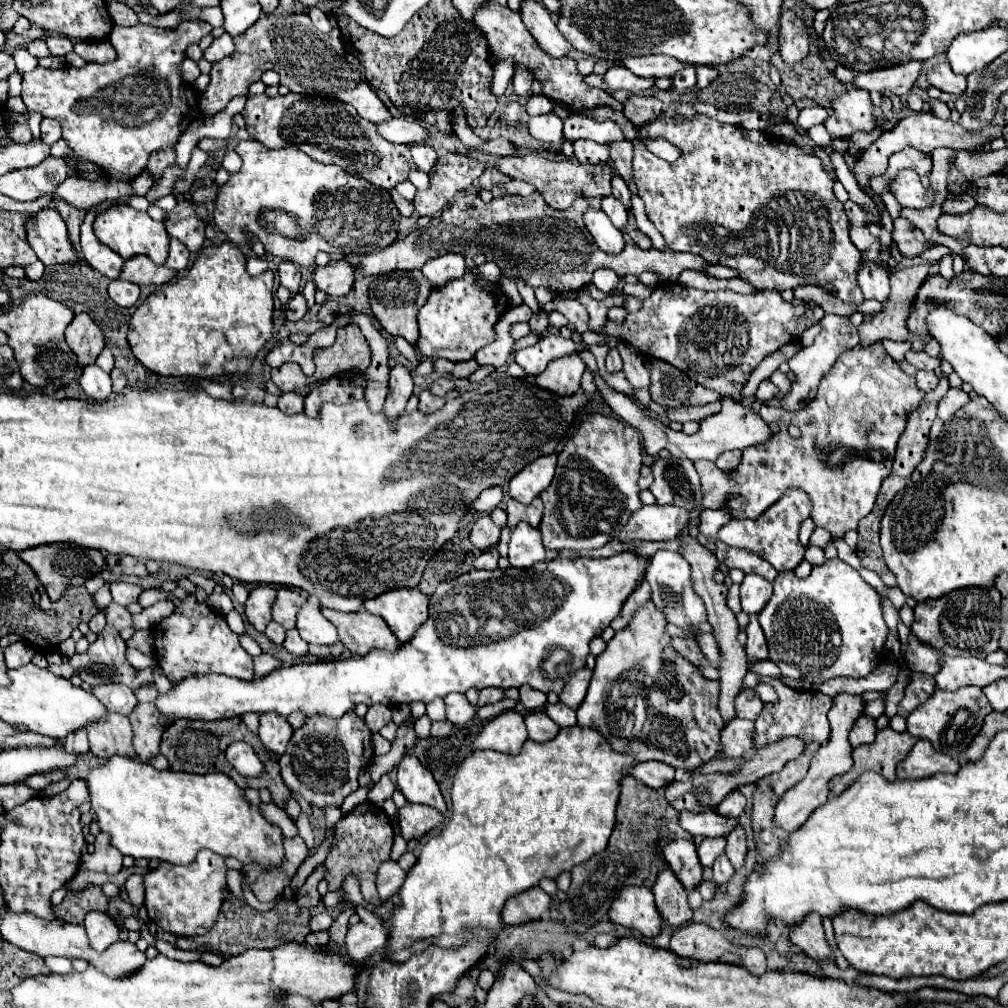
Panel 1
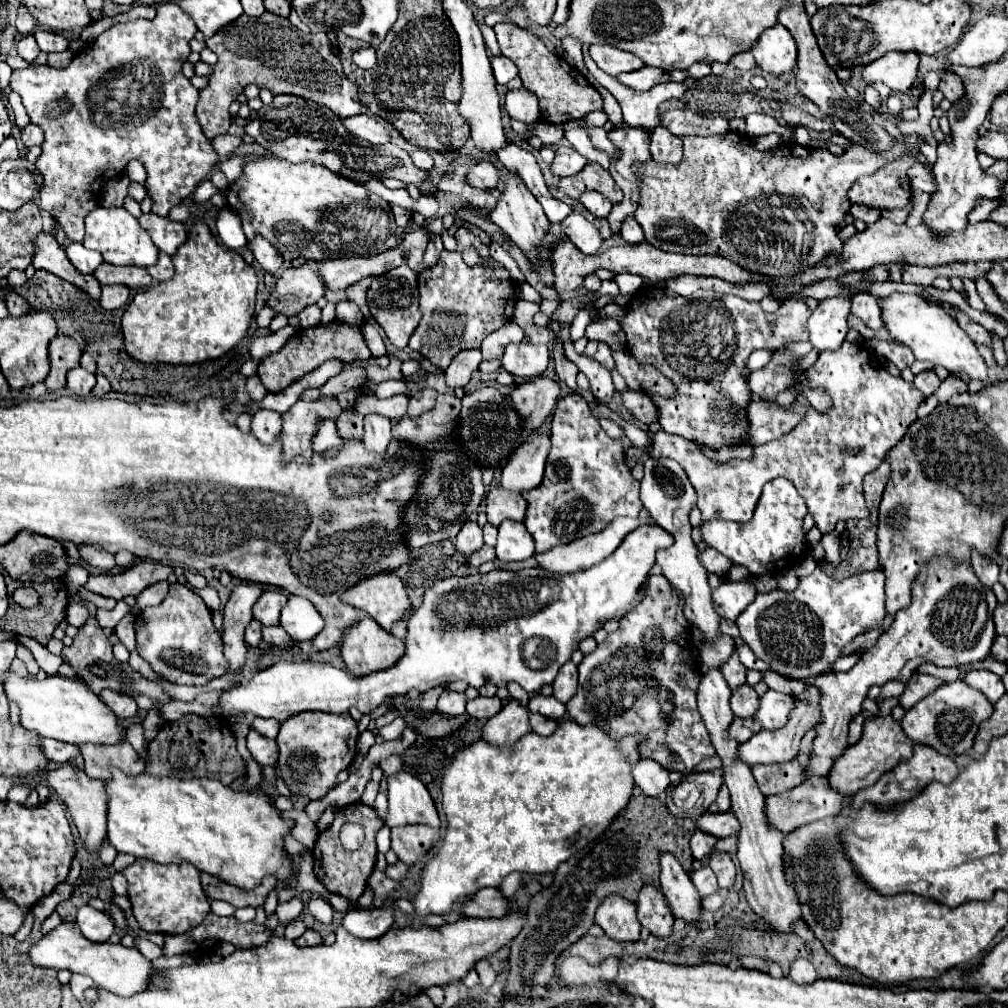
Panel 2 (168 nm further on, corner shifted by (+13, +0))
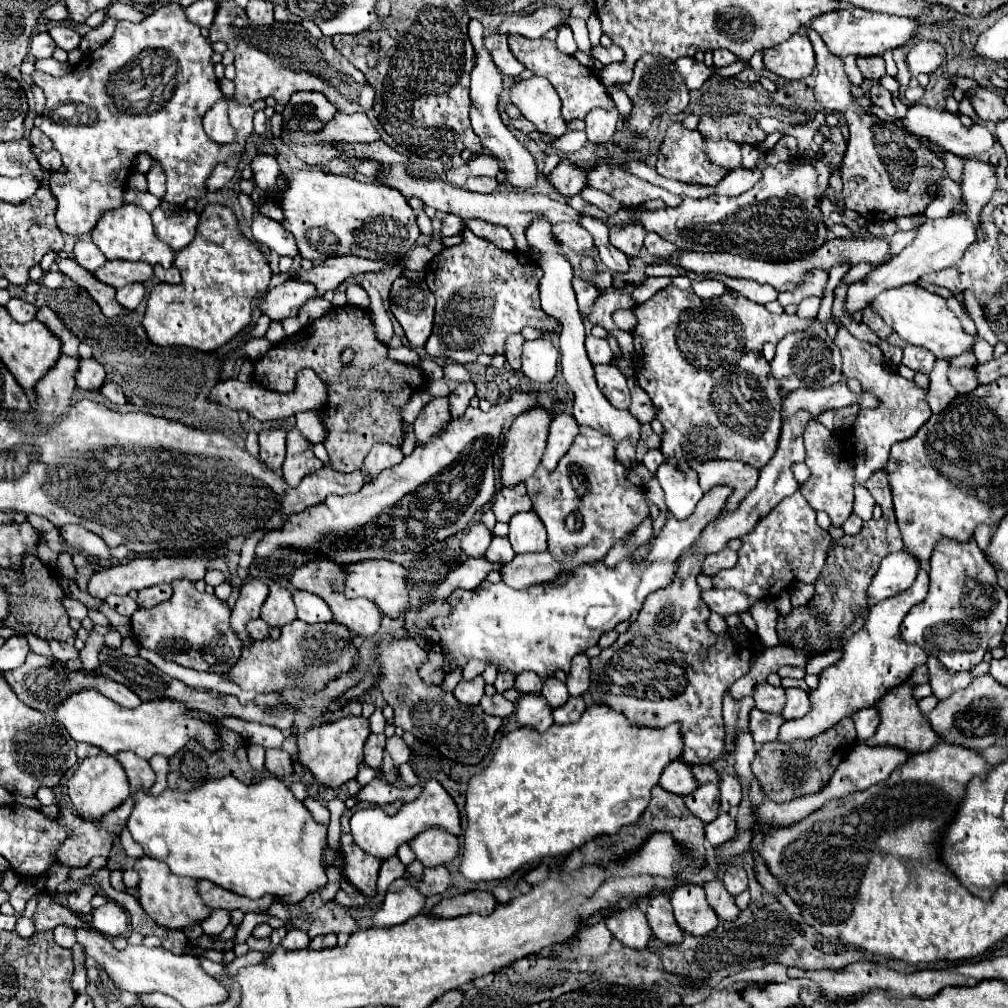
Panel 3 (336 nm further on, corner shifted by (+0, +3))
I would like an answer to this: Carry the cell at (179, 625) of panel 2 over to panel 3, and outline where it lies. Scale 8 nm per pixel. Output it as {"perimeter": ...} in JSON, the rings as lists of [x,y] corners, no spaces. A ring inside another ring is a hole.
{"perimeter":[[[184,578],[174,580],[172,588],[174,594],[168,602],[162,602],[150,610],[138,608],[132,614],[134,638],[140,642],[140,646],[180,666],[200,670],[200,672],[226,674],[242,654],[240,640],[236,640],[236,634],[228,624],[230,610],[226,602],[218,600],[214,594],[198,592],[194,582]]]}

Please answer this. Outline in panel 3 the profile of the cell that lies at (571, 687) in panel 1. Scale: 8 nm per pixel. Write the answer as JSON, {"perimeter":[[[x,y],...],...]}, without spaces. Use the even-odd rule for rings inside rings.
{"perimeter":[[[580,654],[572,660],[572,670],[568,672],[568,680],[566,680],[570,696],[582,696],[588,690],[588,676],[590,676],[588,656]]]}

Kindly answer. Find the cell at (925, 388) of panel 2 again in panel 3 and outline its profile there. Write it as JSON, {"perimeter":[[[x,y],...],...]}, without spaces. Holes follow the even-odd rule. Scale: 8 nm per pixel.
{"perimeter":[[[950,368],[950,370],[948,370],[948,382],[950,382],[960,394],[968,394],[968,392],[972,392],[972,390],[978,386],[972,368]]]}

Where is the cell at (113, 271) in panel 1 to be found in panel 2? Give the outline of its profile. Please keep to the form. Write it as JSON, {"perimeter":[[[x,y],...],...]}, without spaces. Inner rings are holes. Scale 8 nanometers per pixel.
{"perimeter":[[[69,243],[65,247],[65,253],[67,253],[67,259],[75,265],[75,269],[83,273],[93,273],[103,263],[99,251],[85,249],[81,243]]]}

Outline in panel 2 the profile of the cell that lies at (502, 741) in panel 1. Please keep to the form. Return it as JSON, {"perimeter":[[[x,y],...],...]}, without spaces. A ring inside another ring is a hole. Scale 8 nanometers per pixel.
{"perimeter":[[[511,699],[493,719],[487,721],[487,725],[483,727],[483,739],[495,745],[511,745],[529,731],[531,725],[529,725],[527,707]]]}

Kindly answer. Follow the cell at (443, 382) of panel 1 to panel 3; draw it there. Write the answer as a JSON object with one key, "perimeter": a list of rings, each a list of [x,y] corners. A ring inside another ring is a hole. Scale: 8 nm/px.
{"perimeter":[[[438,396],[438,398],[430,400],[420,410],[420,414],[418,414],[416,422],[414,422],[416,442],[428,442],[430,436],[440,432],[440,428],[444,428],[444,424],[448,424],[448,420],[450,420],[448,396]]]}

